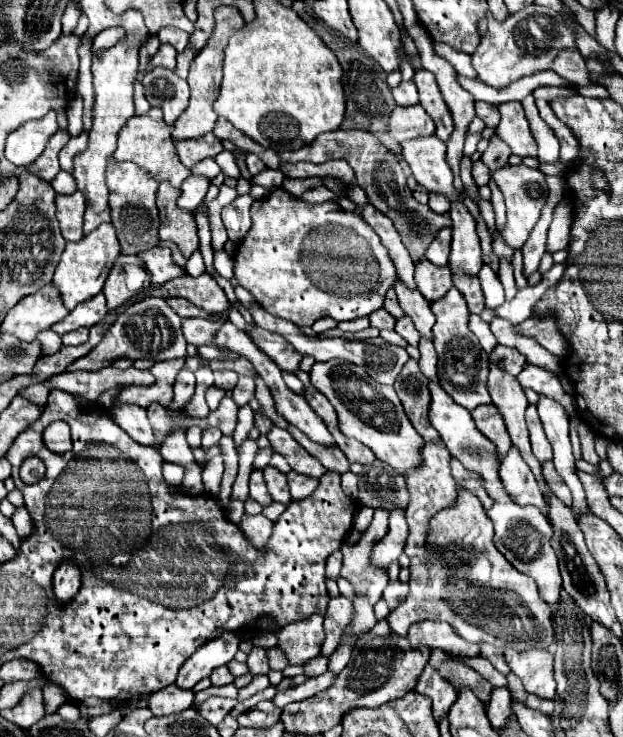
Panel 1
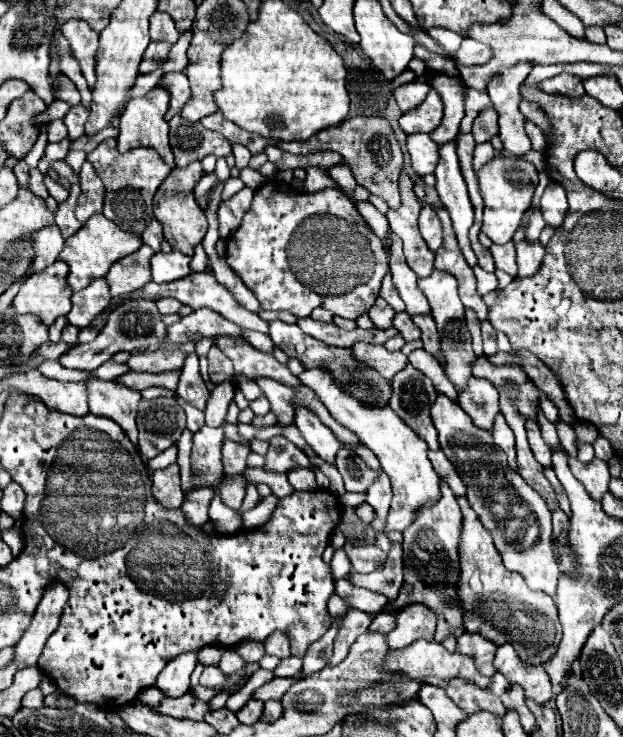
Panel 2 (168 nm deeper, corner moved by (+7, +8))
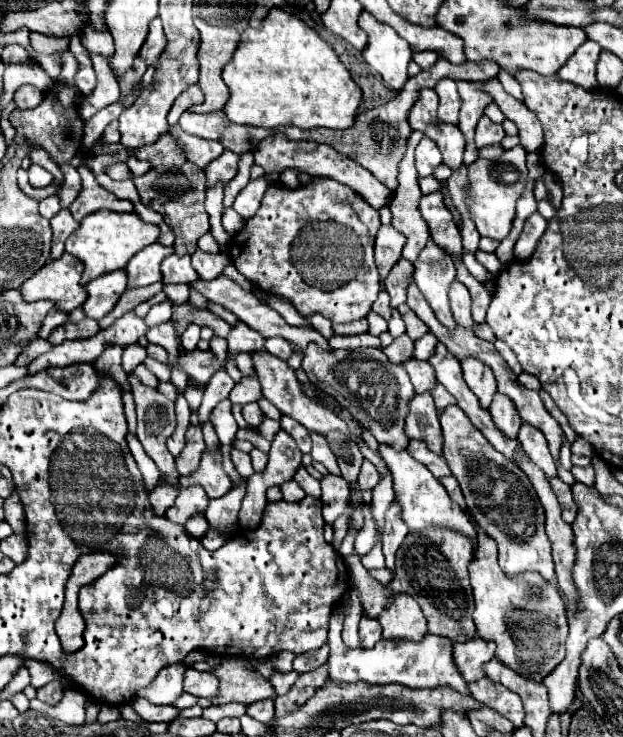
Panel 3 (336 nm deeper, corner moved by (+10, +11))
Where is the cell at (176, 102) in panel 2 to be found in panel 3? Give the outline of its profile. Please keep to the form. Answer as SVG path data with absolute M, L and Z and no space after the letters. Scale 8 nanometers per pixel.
M189 86L187 90L183 90L183 92L177 96L175 104L173 104L171 110L169 110L167 122L169 122L169 124L177 124L177 122L179 122L179 116L181 116L187 108L191 108L193 104L201 104L201 100L203 100L203 96L201 96L199 86Z

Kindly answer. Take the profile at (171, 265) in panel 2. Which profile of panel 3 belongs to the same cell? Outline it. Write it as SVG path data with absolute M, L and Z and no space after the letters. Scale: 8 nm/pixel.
M167 256L163 262L161 262L161 276L163 276L163 284L187 284L191 282L193 278L197 280L197 272L193 270L191 266L191 260L189 256Z

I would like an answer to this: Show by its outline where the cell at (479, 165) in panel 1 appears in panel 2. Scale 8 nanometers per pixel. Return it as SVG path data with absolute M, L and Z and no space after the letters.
M490 143L476 145L476 151L474 151L474 169L478 171L482 165L486 165L494 157L496 157L496 151L494 151L494 147Z

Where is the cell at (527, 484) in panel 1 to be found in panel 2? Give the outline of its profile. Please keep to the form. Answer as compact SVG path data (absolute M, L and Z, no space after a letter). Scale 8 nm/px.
M496 415L496 423L492 427L492 437L494 443L508 455L508 463L512 469L516 469L516 449L514 449L514 433L512 429L506 425L504 415Z

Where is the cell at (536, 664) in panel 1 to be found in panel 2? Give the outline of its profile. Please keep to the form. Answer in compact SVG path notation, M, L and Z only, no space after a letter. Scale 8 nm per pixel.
M500 645L494 657L494 667L510 681L524 689L526 697L544 705L552 699L552 683L542 665L530 667L520 663L520 657L512 649L512 645Z

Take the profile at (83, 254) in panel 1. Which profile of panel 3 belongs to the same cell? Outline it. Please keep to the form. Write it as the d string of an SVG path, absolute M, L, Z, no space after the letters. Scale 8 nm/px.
M99 210L81 220L81 224L73 232L73 236L67 238L65 252L77 256L85 264L81 284L87 284L93 278L99 278L101 274L125 268L127 260L131 260L133 254L137 254L141 248L157 242L157 238L159 238L159 228L155 224L143 222L135 212L119 214L119 212L111 212L111 210Z

